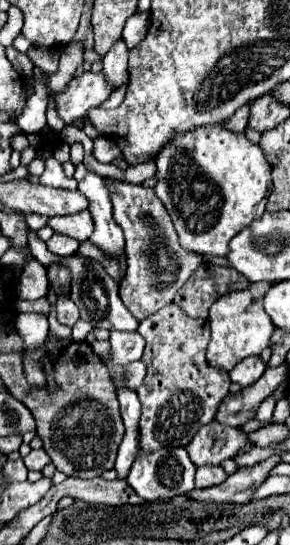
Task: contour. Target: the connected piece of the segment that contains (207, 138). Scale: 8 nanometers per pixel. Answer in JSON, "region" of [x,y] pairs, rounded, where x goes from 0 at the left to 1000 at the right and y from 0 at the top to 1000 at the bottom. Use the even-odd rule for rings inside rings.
{"region":[[[772,224],[600,246],[538,286],[531,352],[579,385],[621,448],[683,466],[779,470],[786,444],[910,393],[931,305],[890,264],[800,242]]]}

